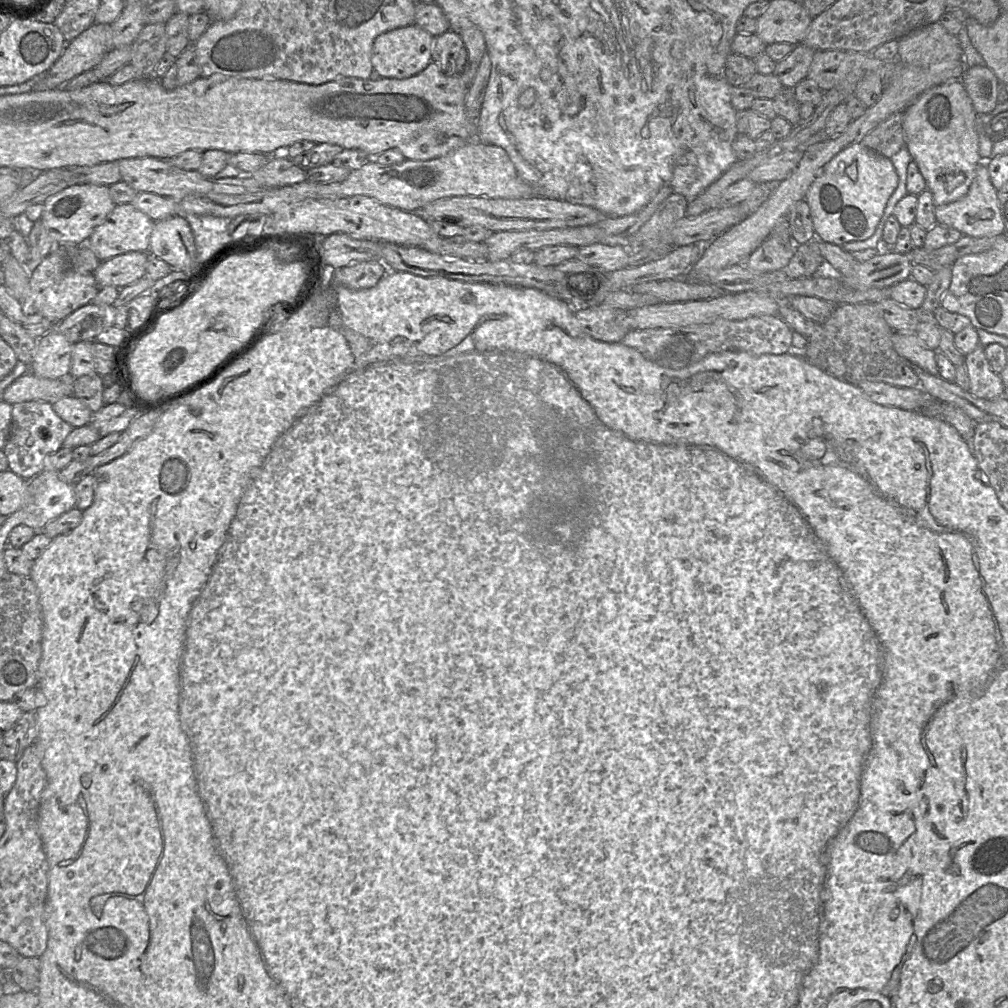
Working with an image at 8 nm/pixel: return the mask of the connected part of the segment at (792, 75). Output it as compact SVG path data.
M797 44L793 51L778 62L775 75L785 88L794 89L802 80L808 77L809 69L816 51L805 44Z

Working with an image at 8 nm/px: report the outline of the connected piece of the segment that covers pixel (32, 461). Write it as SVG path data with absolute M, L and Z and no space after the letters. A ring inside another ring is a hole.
M25 401L12 405L11 425L3 451L8 459L8 470L24 478L31 479L44 470L45 457L56 452L73 427L64 421L46 401Z

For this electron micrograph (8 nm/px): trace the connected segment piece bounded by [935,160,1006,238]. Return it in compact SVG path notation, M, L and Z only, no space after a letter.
M987 160L979 164L975 177L965 197L935 208L935 217L938 225L946 225L958 230L963 236L974 238L998 237L1006 232L999 209L998 191L990 181L986 161Z

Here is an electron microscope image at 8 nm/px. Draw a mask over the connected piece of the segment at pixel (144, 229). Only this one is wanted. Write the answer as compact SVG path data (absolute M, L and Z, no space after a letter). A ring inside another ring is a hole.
M131 203L116 205L106 219L98 225L84 244L102 262L128 252L148 252L155 221Z

